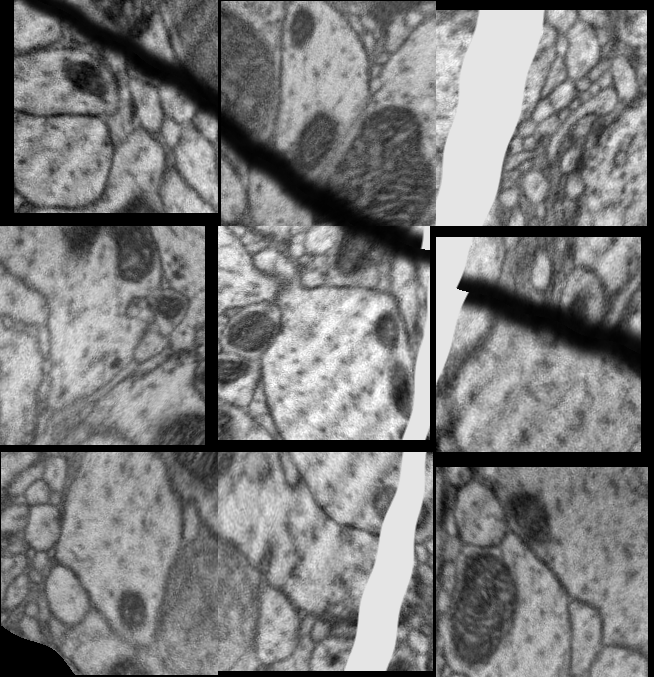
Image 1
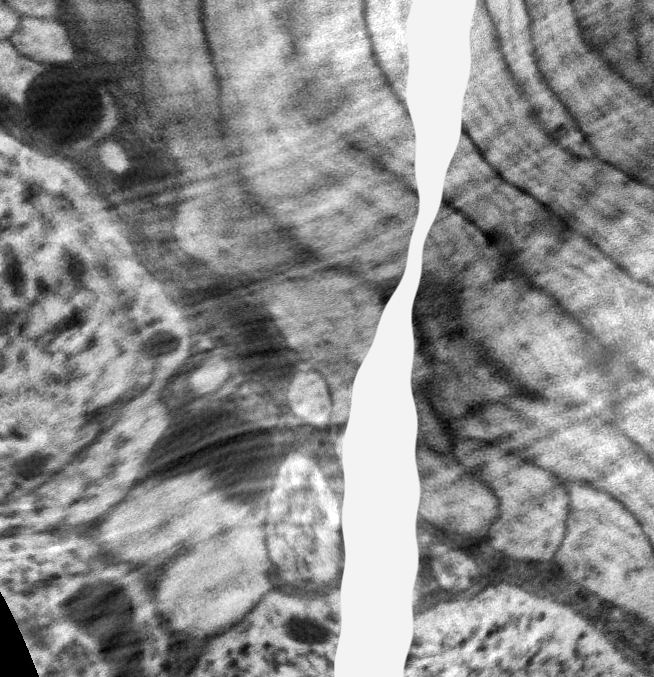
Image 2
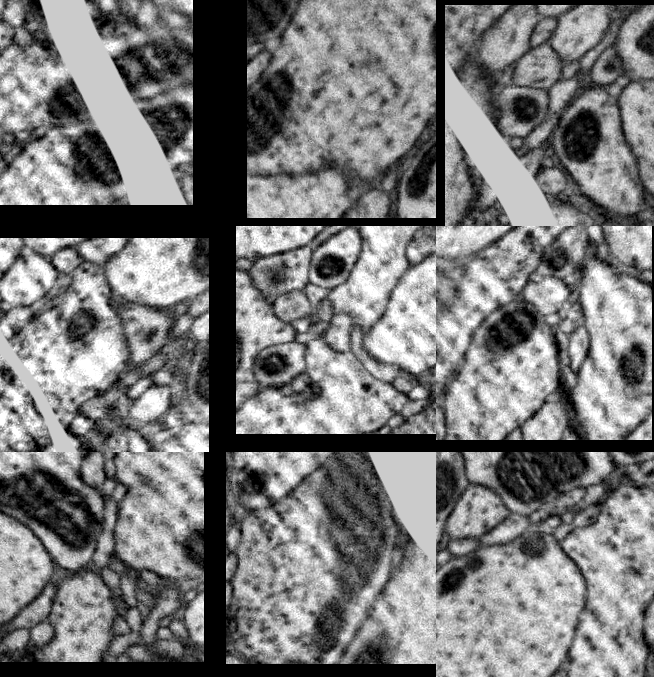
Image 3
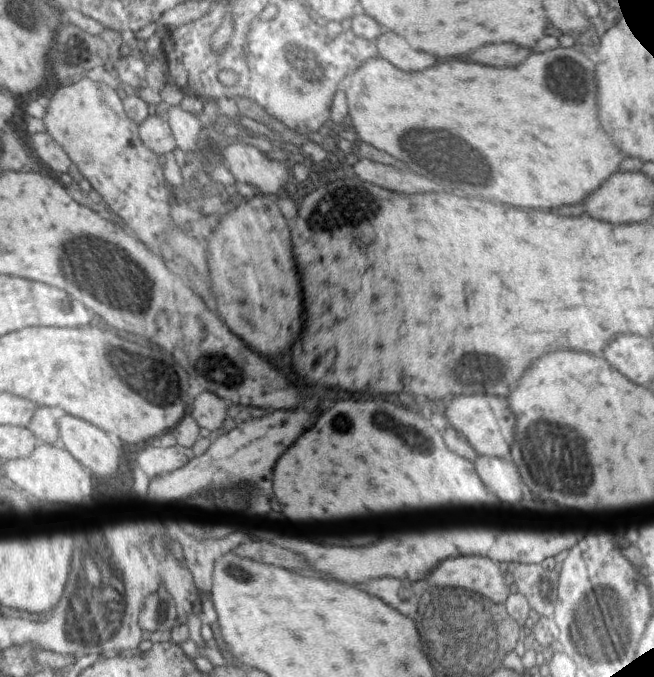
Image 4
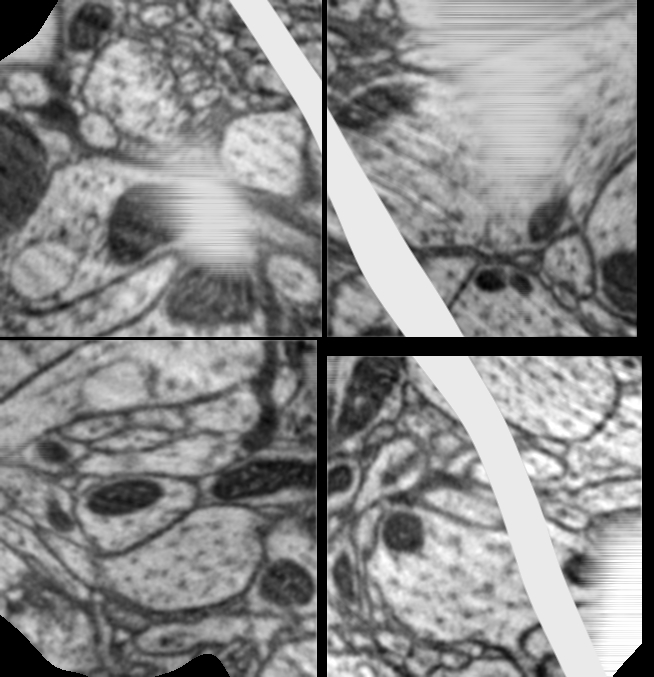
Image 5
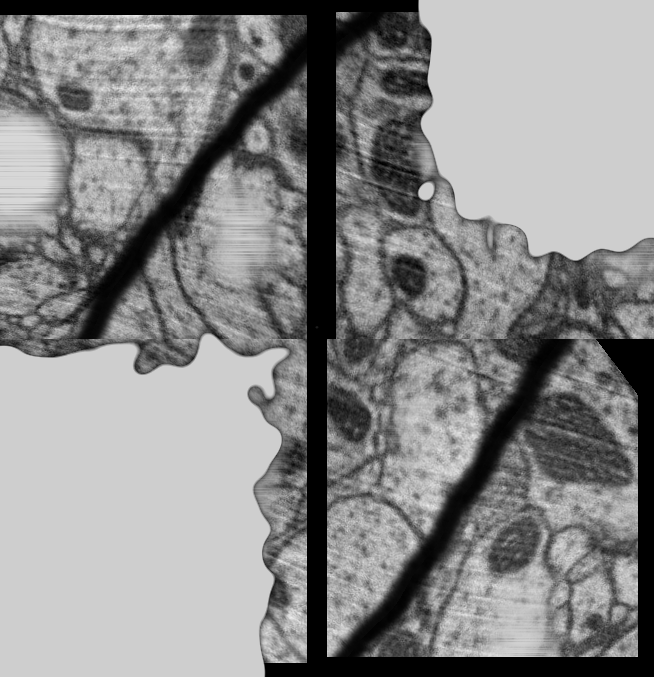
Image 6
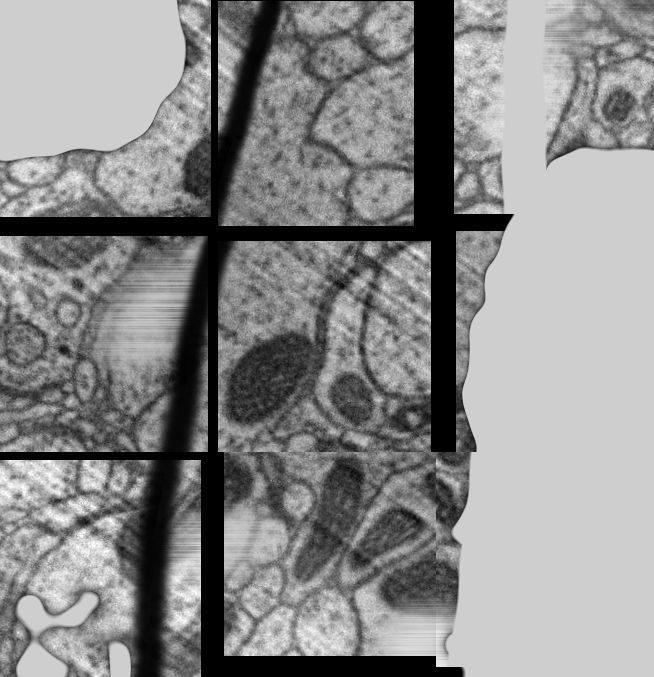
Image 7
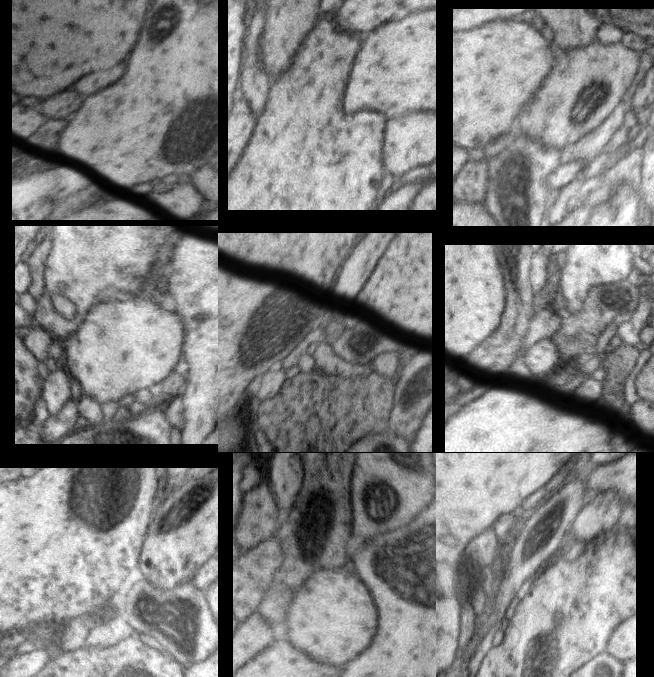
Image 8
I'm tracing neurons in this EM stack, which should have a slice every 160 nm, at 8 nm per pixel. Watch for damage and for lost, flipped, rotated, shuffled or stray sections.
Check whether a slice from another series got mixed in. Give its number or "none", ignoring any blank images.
2

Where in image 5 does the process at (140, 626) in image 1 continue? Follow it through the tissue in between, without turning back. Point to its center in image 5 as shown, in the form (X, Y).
(442, 583)

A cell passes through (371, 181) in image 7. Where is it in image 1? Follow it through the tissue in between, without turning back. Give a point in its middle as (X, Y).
(479, 517)

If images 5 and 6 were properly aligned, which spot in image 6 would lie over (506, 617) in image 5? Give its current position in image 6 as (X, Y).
(544, 569)

